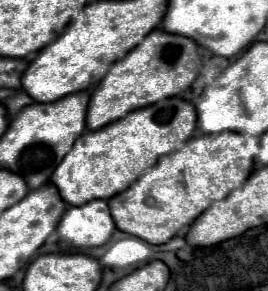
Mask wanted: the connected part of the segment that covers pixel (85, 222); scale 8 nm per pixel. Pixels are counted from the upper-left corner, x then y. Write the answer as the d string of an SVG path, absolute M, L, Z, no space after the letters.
M100 199L80 207L68 207L56 225L56 233L60 237L58 243L62 247L80 249L104 245L114 229L108 203Z

